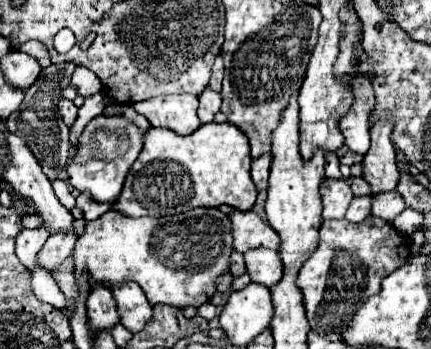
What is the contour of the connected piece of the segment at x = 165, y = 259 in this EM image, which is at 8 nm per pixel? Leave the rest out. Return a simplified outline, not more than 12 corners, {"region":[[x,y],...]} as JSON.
{"region":[[218,207],[106,211],[74,259],[96,283],[150,305],[200,307],[230,271]]}

